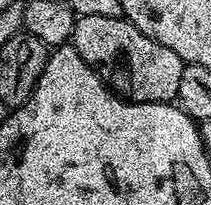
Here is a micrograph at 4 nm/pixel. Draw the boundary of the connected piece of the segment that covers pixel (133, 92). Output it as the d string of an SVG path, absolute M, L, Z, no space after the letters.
M81 16L72 31L70 44L78 50L78 54L82 54L84 61L102 77L104 83L125 100L134 104L166 104L176 100L185 66L183 58L174 54L170 46L162 46L162 42L142 34L142 30L135 28L130 21L120 16Z

